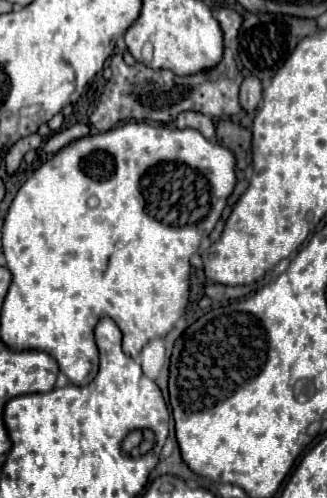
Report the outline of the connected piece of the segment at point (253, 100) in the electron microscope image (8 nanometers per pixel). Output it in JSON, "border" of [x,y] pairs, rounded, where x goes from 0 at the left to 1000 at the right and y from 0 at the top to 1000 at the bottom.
{"border":[[[752,155],[734,175],[734,211],[746,223],[783,223],[801,203],[801,167],[783,155]]]}

